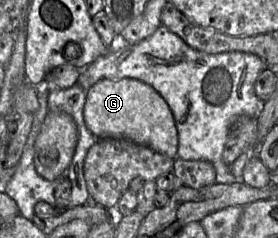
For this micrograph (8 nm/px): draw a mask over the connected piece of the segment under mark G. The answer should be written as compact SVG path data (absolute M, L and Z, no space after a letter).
M102 79L86 91L83 118L96 139L126 139L175 159L178 133L166 101L150 85L137 79Z

